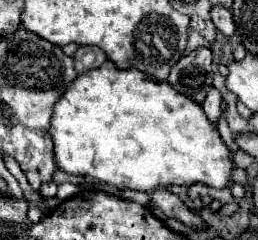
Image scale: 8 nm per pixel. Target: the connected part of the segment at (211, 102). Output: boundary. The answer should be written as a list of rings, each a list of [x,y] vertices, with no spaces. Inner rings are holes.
[[[210,86],[210,91],[208,91],[206,99],[204,99],[204,107],[202,109],[204,109],[208,121],[214,123],[214,127],[218,127],[218,119],[220,119],[220,101],[222,101],[220,93]]]

